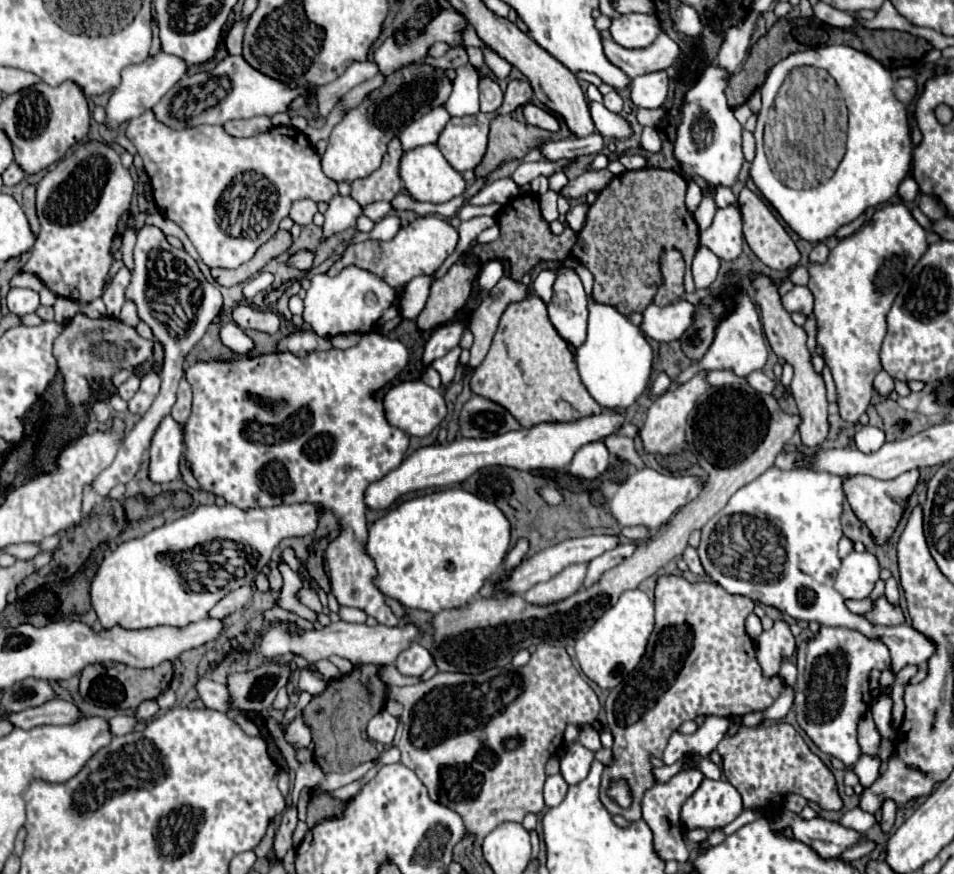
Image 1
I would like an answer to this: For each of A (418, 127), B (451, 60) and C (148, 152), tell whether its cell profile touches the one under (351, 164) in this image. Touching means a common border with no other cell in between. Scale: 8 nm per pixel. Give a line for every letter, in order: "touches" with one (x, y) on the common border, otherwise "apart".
A: touches (419, 117)
B: touches (435, 66)
C: touches (324, 173)

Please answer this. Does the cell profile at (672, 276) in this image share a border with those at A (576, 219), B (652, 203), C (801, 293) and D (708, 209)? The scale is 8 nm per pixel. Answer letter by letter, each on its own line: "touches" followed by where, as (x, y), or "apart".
A: apart
B: touches (660, 274)
C: apart
D: apart

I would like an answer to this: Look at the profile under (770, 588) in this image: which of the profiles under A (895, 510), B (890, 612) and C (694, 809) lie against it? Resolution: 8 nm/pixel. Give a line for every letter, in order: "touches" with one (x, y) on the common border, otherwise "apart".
A: touches (842, 487)
B: touches (881, 624)
C: apart

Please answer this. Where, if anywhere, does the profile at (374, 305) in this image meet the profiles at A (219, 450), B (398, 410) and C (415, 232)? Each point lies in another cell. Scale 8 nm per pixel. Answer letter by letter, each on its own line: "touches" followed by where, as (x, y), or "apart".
A: touches (369, 331)
B: apart
C: touches (368, 271)

